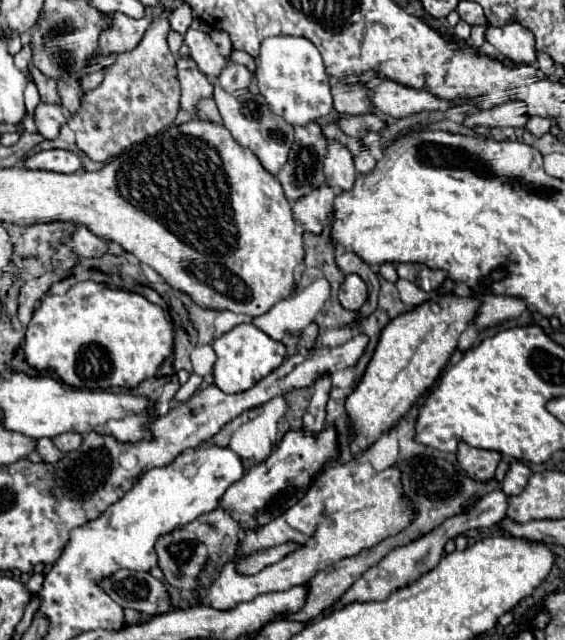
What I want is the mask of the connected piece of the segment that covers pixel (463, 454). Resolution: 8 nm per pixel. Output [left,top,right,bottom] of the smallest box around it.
[458,443,500,481]

